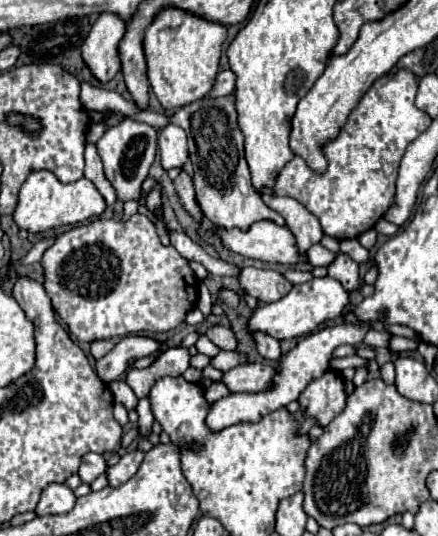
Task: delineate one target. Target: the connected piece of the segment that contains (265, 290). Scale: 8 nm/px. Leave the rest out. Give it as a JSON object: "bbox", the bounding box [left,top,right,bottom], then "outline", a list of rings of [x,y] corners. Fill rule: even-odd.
{"bbox":[238,268,292,302],"outline":[[[242,268],[238,280],[242,290],[260,302],[276,302],[292,290],[292,284],[276,270]]]}

